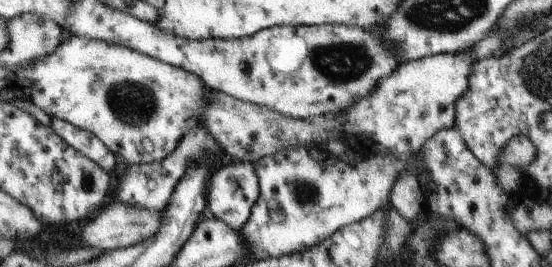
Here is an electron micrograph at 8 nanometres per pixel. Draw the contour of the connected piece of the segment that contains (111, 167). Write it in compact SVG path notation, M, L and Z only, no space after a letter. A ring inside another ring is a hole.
M51 117L50 128L62 140L65 140L66 144L89 158L104 172L110 173L115 170L116 162L114 161L113 152L110 152L110 149L106 148L103 142L100 142L96 136L90 134L87 130L77 129L56 117Z

